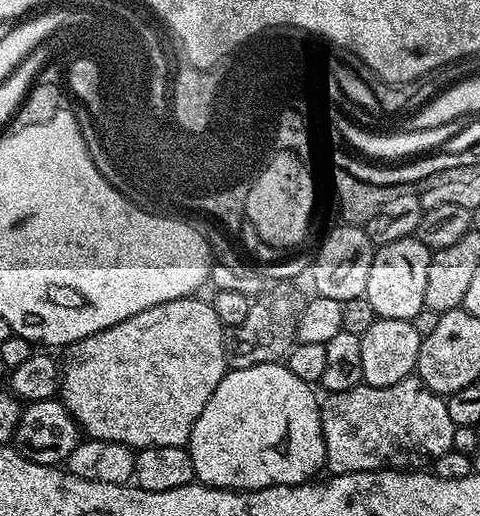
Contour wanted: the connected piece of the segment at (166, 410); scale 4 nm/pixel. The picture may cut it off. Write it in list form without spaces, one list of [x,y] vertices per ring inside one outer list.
[[[197,297],[142,309],[142,313],[134,313],[134,317],[118,321],[118,325],[110,325],[110,329],[82,337],[63,348],[58,398],[76,418],[76,424],[87,438],[118,441],[133,449],[185,446],[194,421],[198,421],[198,413],[206,409],[206,401],[210,401],[214,389],[218,389],[218,381],[222,381],[224,372],[229,370],[224,356],[225,330],[212,304]]]

